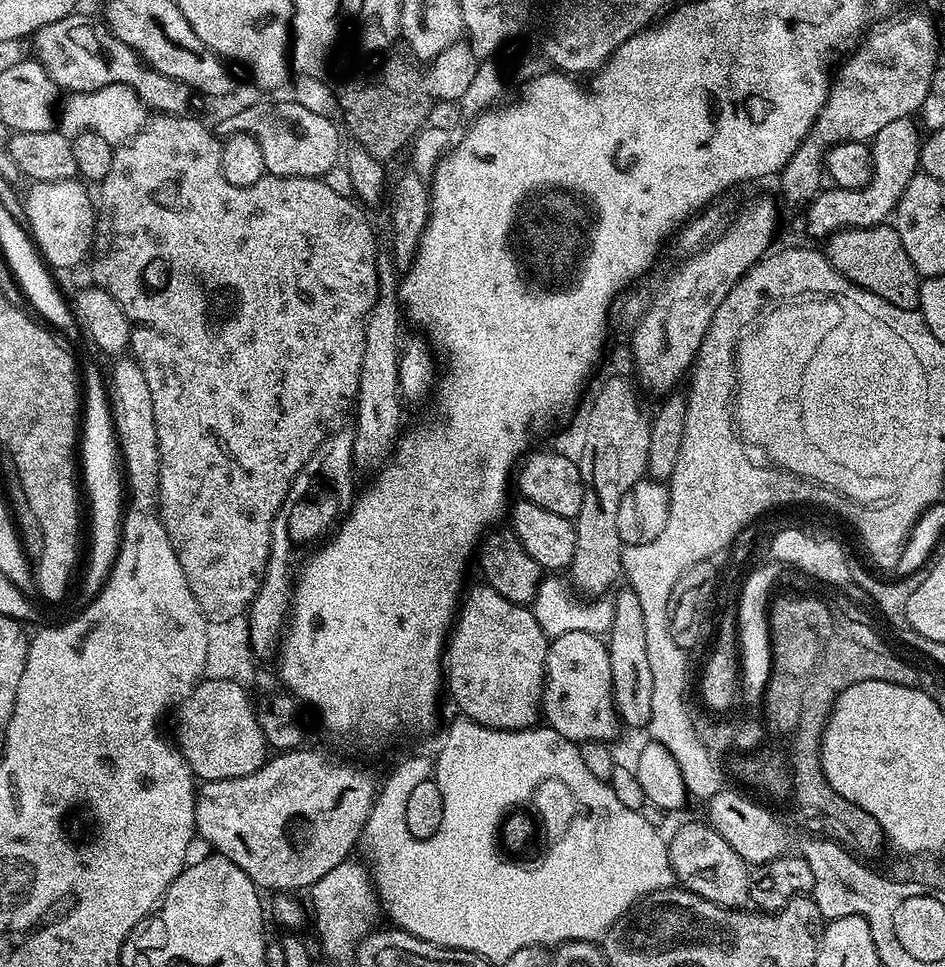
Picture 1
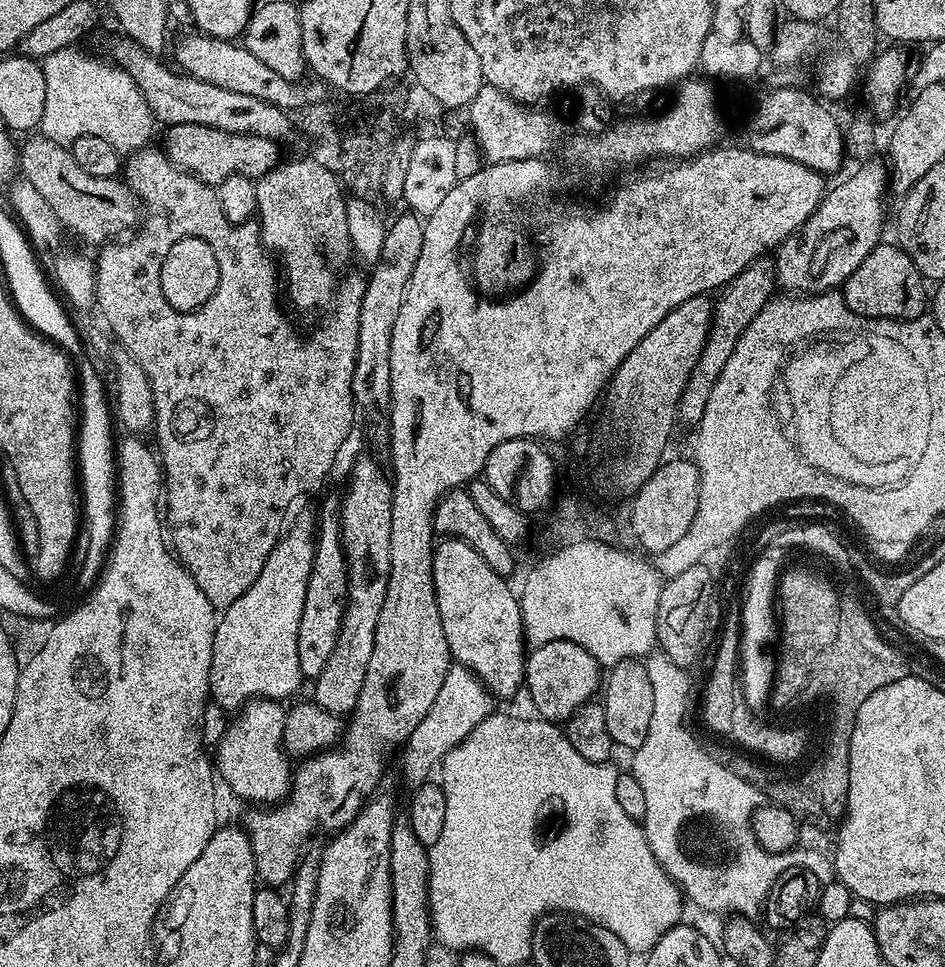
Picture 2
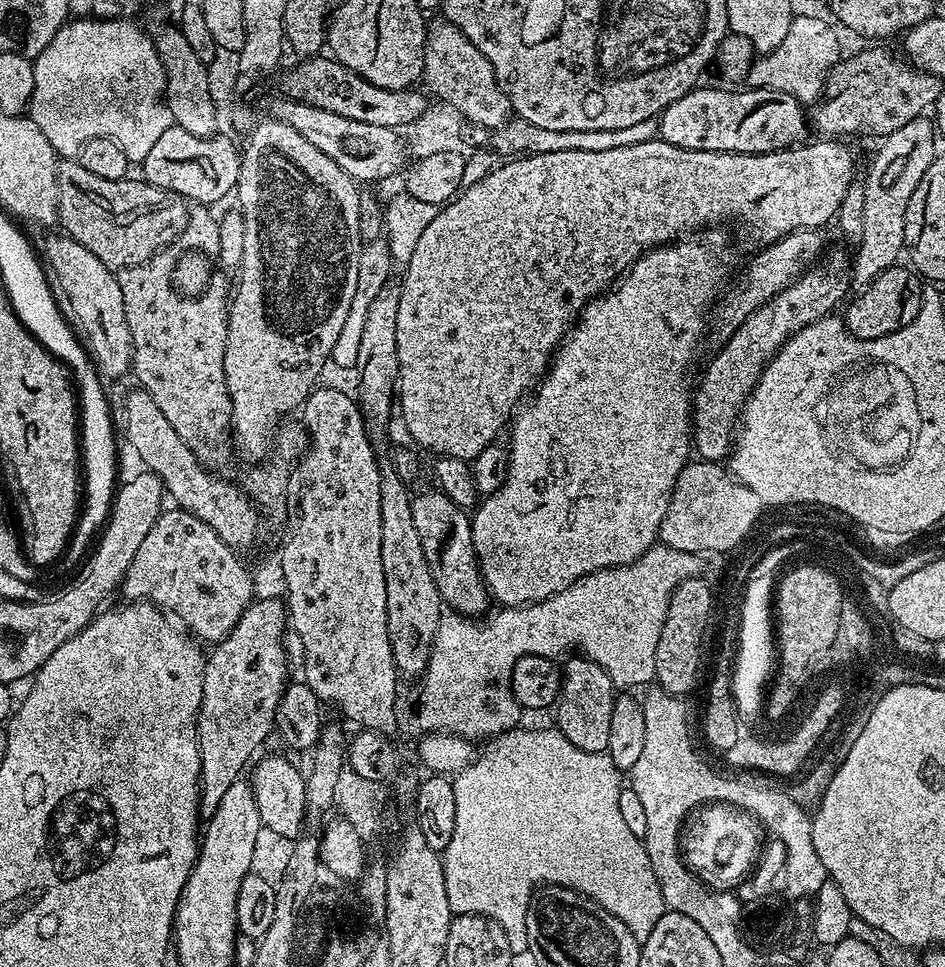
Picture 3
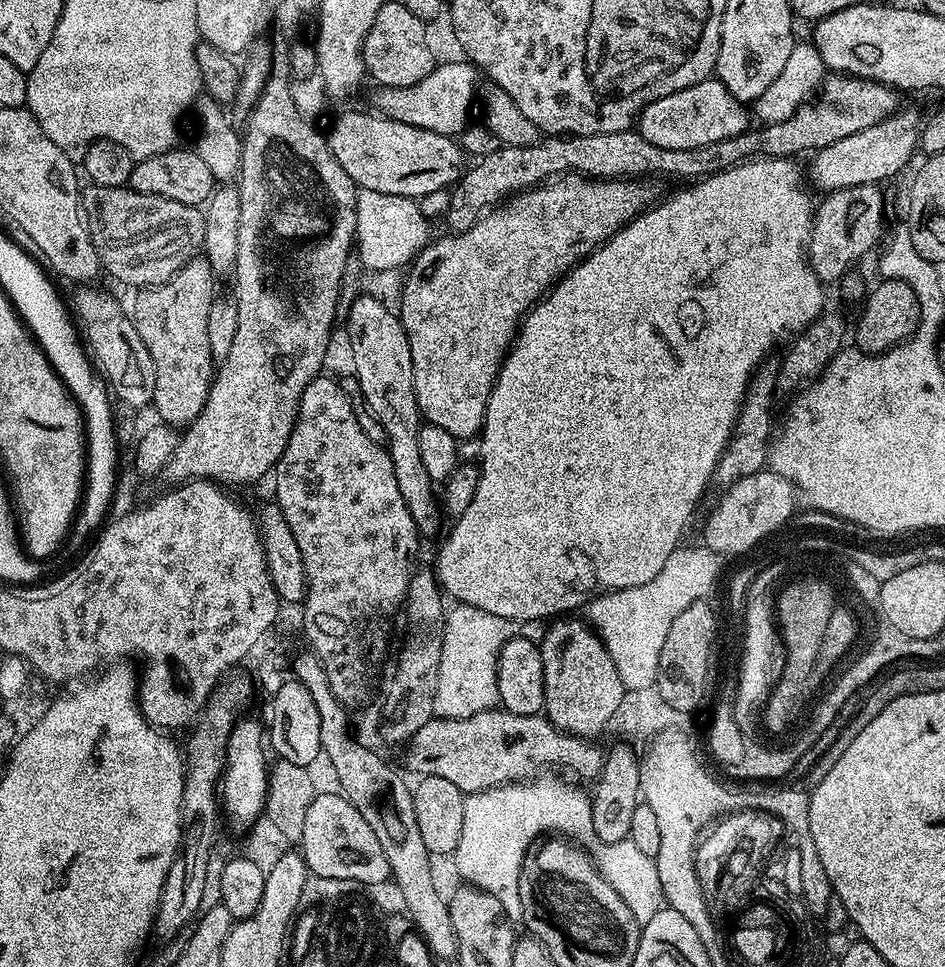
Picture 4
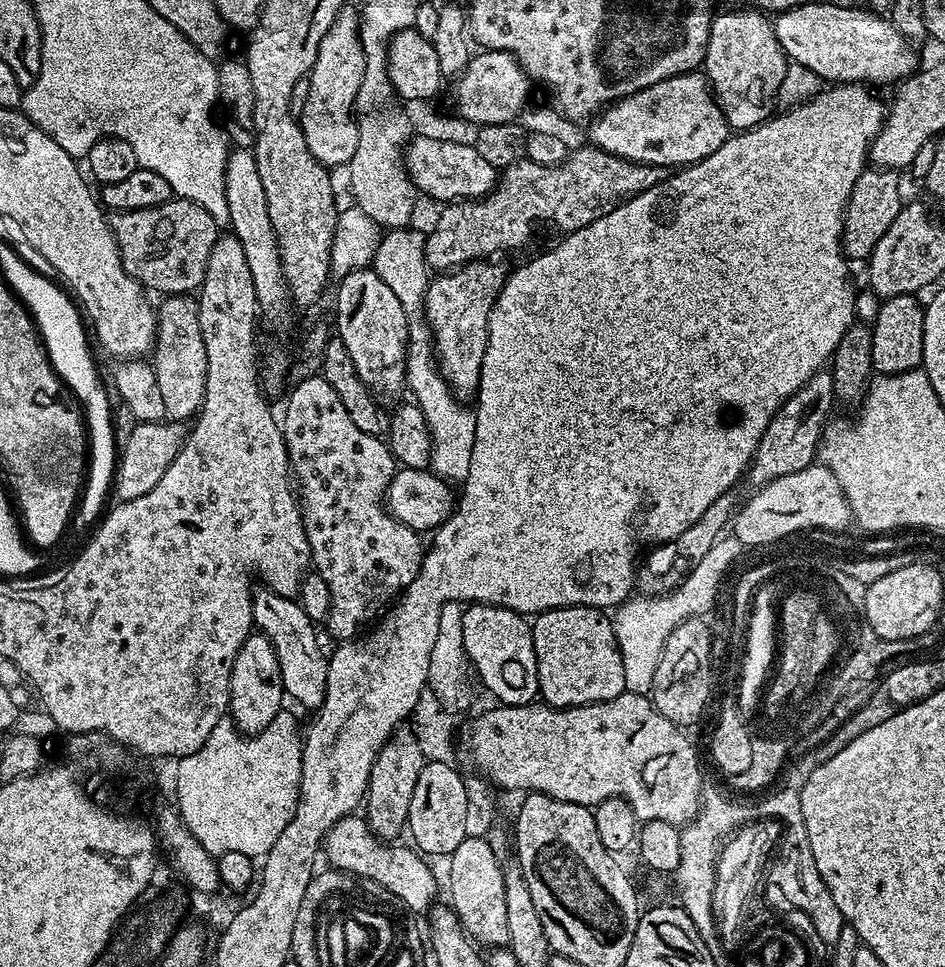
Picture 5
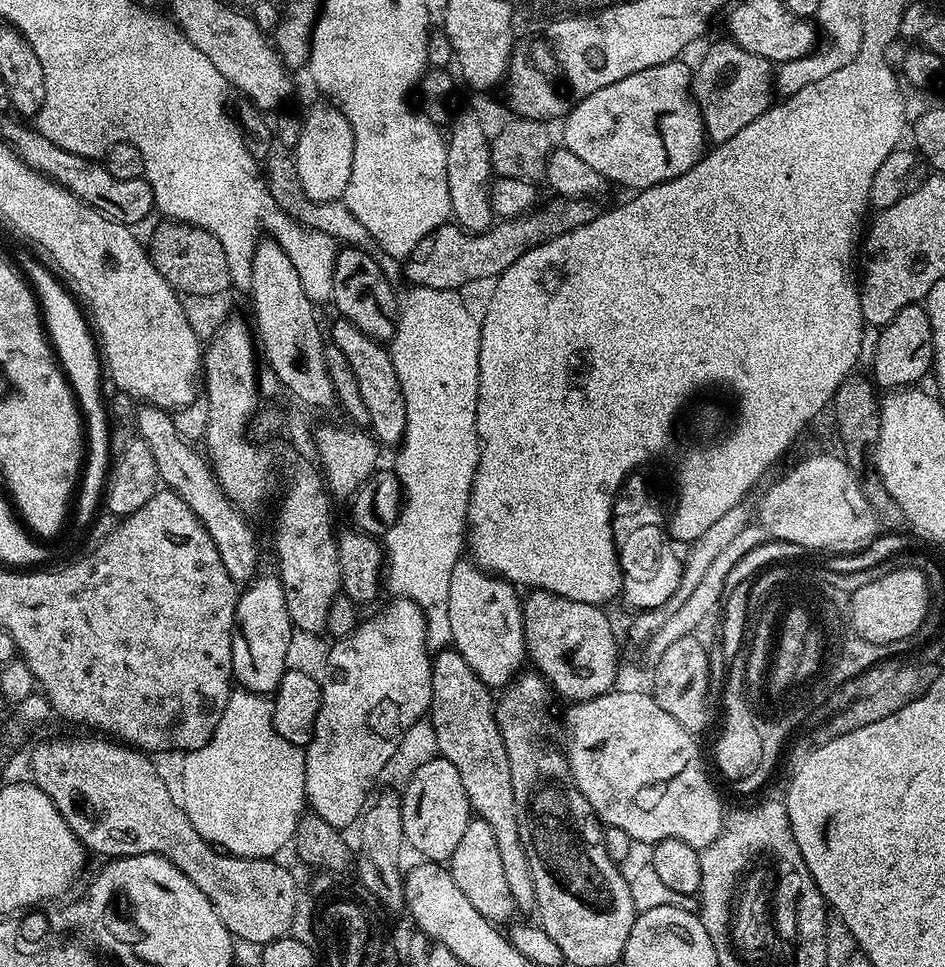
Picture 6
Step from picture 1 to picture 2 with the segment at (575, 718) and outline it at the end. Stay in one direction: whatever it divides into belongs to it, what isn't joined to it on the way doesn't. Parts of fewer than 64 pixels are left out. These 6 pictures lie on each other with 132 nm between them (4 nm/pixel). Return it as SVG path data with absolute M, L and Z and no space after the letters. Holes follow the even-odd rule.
M559 640L535 645L524 662L526 693L536 707L535 715L541 720L566 722L582 705L602 688L602 665L578 642Z

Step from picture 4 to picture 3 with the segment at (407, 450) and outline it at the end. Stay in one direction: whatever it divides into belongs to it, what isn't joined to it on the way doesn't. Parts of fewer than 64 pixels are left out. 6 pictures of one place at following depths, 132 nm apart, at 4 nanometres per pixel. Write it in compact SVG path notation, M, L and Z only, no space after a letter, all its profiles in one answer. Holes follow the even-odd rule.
M417 491L413 495L412 513L418 538L422 541L422 551L426 554L426 562L430 562L434 582L440 591L440 599L451 611L462 616L483 617L489 611L490 593L484 584L480 563L476 561L469 513L454 506L454 502L450 502L450 498L446 498L444 492L431 491Z

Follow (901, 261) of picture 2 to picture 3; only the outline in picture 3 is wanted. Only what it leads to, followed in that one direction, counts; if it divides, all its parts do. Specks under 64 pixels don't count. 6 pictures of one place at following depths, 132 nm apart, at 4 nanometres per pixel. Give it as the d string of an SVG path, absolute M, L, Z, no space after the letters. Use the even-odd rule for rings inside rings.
M897 266L878 274L872 285L857 296L860 297L849 306L848 313L842 316L848 332L860 339L886 338L902 330L902 326L910 326L910 322L918 318L918 310L924 301L924 288L921 277L911 267Z

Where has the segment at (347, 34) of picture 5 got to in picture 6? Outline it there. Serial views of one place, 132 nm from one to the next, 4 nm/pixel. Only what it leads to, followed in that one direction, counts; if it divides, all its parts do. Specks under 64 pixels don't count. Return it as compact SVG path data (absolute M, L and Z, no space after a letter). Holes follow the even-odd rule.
M320 103L324 104L303 113L302 134L294 149L298 182L302 182L306 198L315 204L341 199L350 182L350 166L354 166L354 130L350 122L331 103Z

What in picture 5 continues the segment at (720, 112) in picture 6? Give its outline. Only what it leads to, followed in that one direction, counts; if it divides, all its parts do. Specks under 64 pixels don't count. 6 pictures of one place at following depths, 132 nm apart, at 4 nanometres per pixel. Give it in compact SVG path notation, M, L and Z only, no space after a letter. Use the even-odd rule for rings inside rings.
M741 6L737 12L724 12L715 17L710 26L710 38L704 51L702 71L715 93L716 103L726 118L729 129L747 130L757 128L777 111L778 86L782 86L782 78L786 78L789 66L788 55L776 37L773 21L765 13L747 6Z

